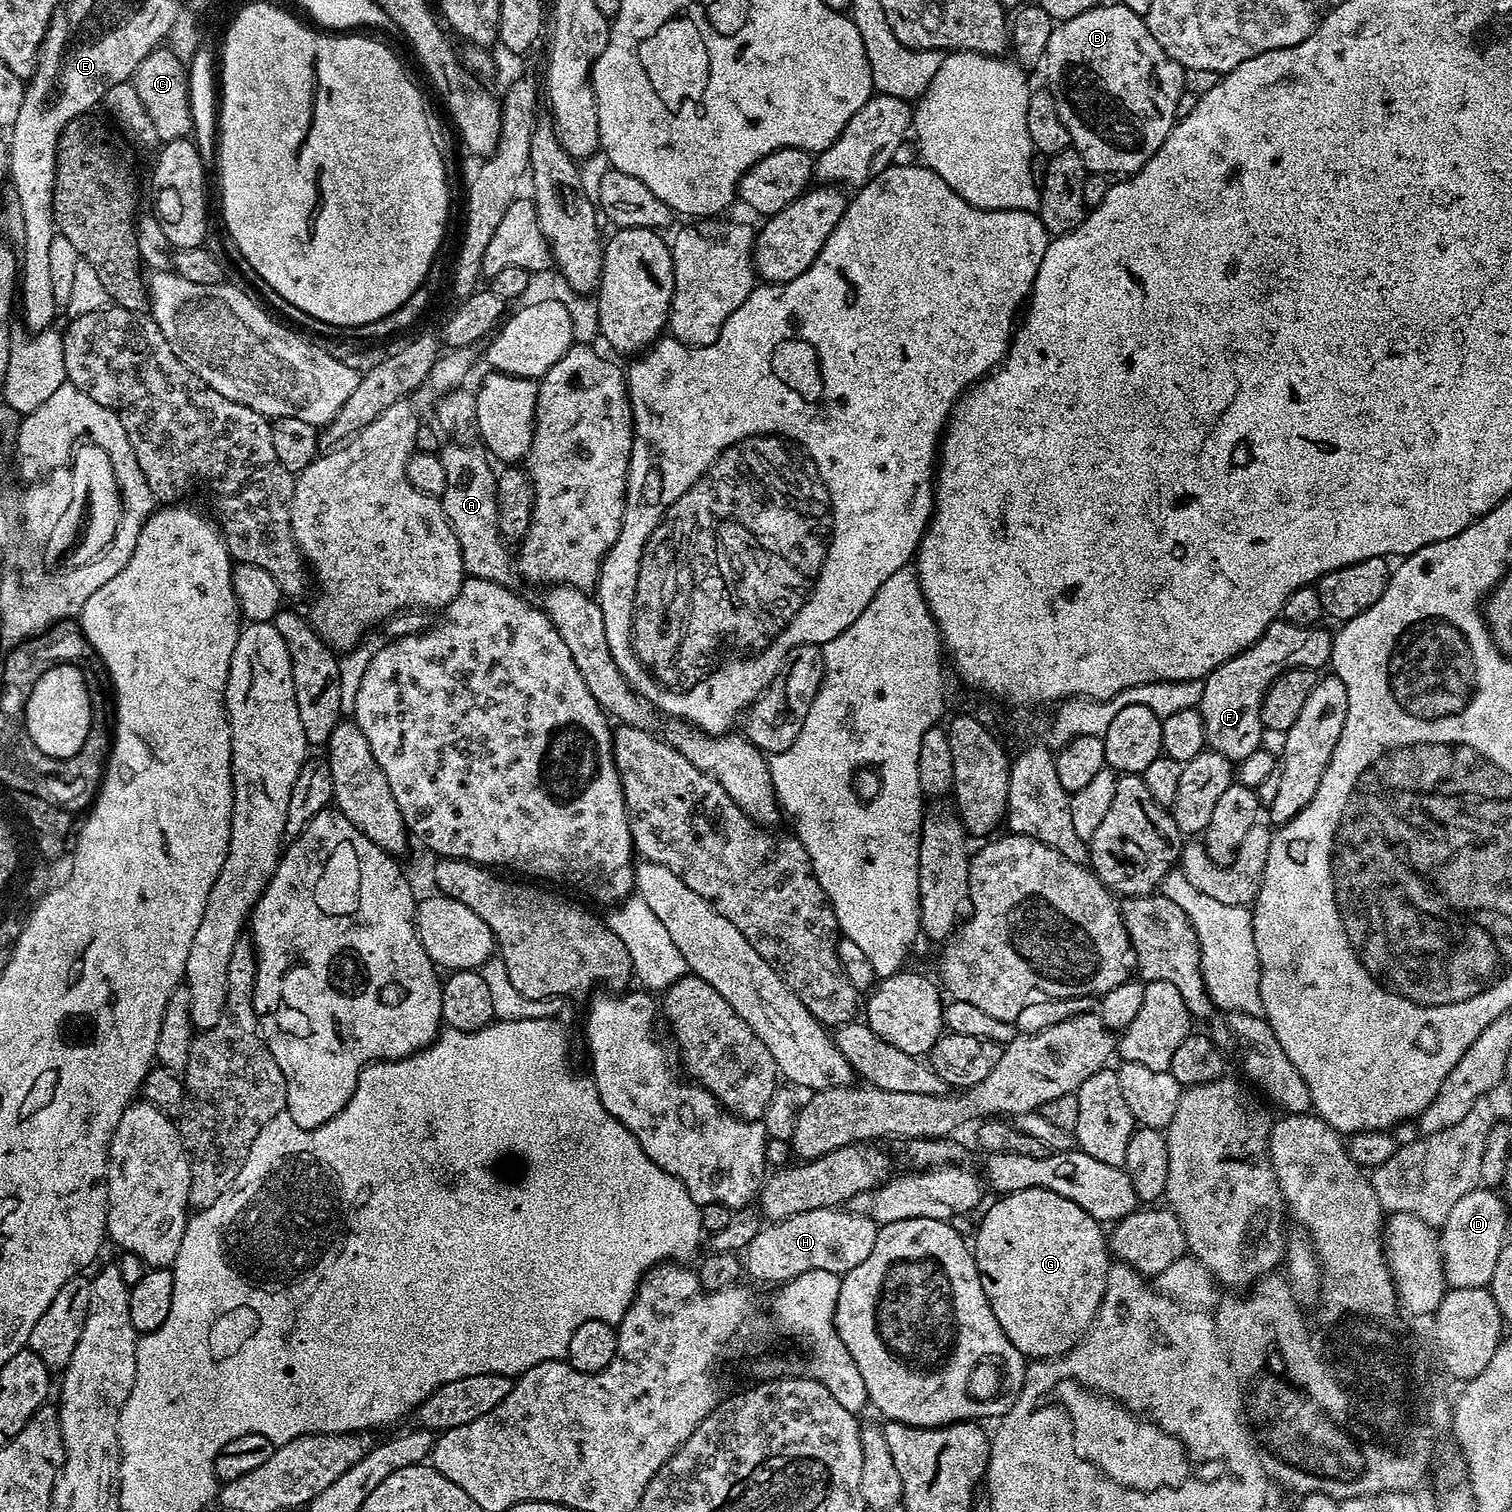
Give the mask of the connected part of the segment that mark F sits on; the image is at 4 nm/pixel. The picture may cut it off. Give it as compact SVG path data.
M1277 618L1264 631L1262 638L1258 638L1258 642L1244 648L1234 658L1222 662L1222 666L1218 666L1211 674L1204 677L1204 689L1198 711L1204 723L1204 739L1207 747L1233 762L1250 758L1250 754L1254 754L1254 750L1262 747L1263 740L1260 739L1266 736L1266 729L1262 722L1262 702L1268 687L1290 668L1320 670L1323 664L1325 667L1332 658L1332 637L1333 633L1327 632L1324 626L1313 626L1311 628L1294 626L1289 620Z

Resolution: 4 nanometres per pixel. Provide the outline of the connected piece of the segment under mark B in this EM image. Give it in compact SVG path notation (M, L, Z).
M1104 2L1099 8L1086 10L1086 14L1078 14L1074 18L1057 23L1050 34L1050 42L1046 42L1042 61L1043 68L1045 80L1043 83L1054 98L1054 106L1058 106L1058 118L1062 118L1062 126L1066 126L1066 130L1070 130L1071 147L1075 148L1076 153L1080 155L1082 162L1088 167L1089 173L1131 174L1140 171L1141 166L1156 153L1158 146L1162 146L1162 142L1166 142L1173 124L1177 121L1178 98L1186 91L1184 86L1185 69L1176 60L1171 60L1166 54L1166 50L1162 50L1162 46L1158 46L1158 42L1154 42L1154 34L1150 34L1147 19L1134 14L1134 10L1127 8L1123 2L1116 2L1116 4Z

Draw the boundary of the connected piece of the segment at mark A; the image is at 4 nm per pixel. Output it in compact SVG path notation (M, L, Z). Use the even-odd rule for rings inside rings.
M445 443L438 453L442 470L446 470L446 490L442 497L444 513L454 530L454 538L458 538L465 573L471 578L482 578L486 582L515 589L518 564L513 553L512 556L508 553L504 545L507 544L505 537L500 534L500 506L496 502L497 473L494 468L492 472L493 461L489 453L473 444Z

